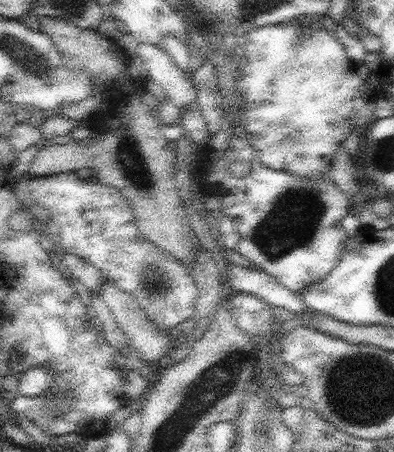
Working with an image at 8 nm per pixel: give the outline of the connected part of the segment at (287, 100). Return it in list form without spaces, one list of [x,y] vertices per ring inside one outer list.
[[[298,17],[285,23],[263,26],[262,28],[253,30],[246,35],[246,42],[241,51],[245,55],[245,62],[241,66],[242,80],[239,82],[239,86],[245,96],[243,127],[246,130],[248,140],[259,160],[262,161],[267,168],[289,172],[289,174],[297,176],[297,178],[317,178],[326,172],[330,174],[329,169],[331,168],[332,159],[334,159],[336,147],[342,145],[347,136],[352,134],[352,132],[357,132],[360,136],[368,133],[368,129],[370,129],[371,124],[375,120],[374,107],[376,106],[375,101],[378,96],[374,82],[358,74],[358,71],[356,71],[358,64],[348,58],[346,55],[346,47],[338,41],[334,31],[328,31],[322,28],[312,31],[309,36],[300,33],[302,32],[303,26],[312,24],[309,21],[310,19],[307,19],[307,17]]]

